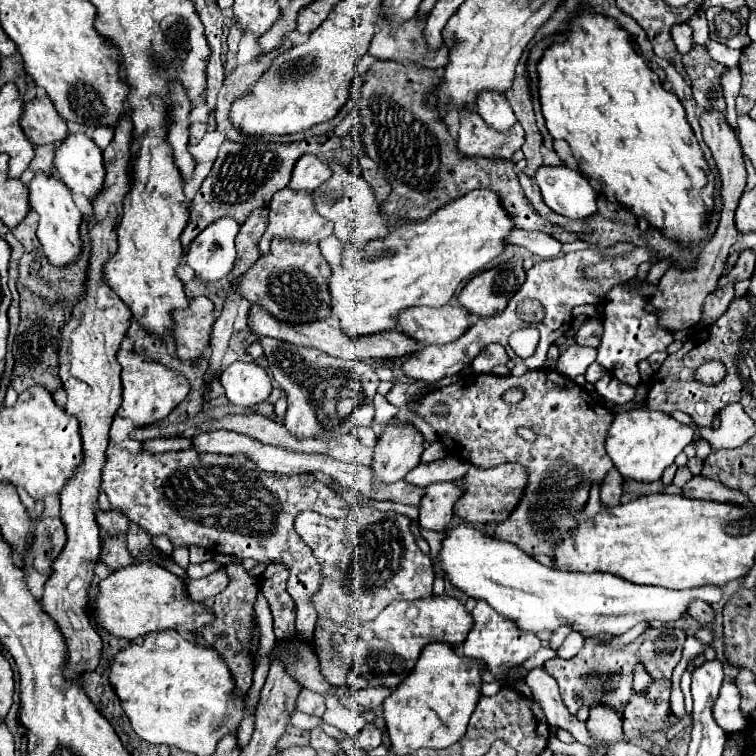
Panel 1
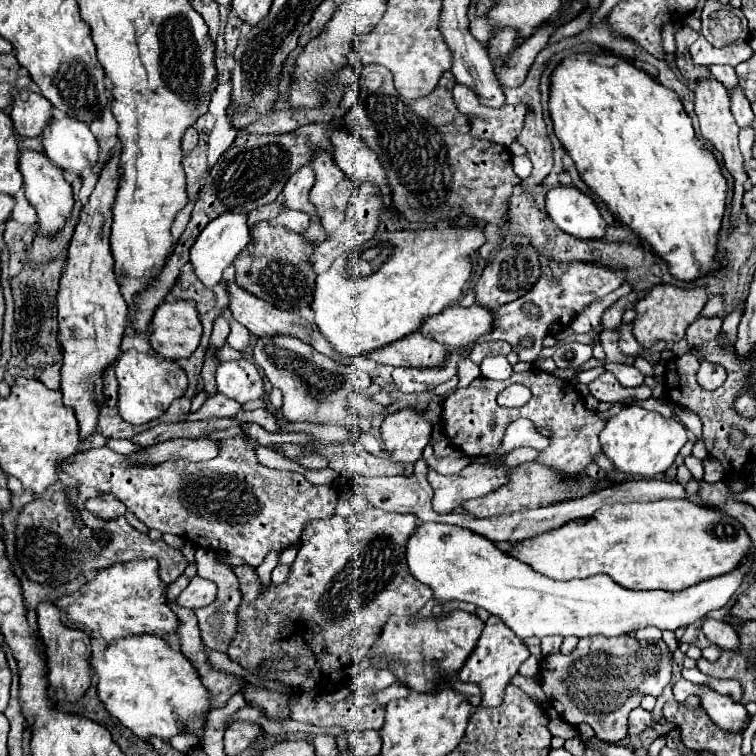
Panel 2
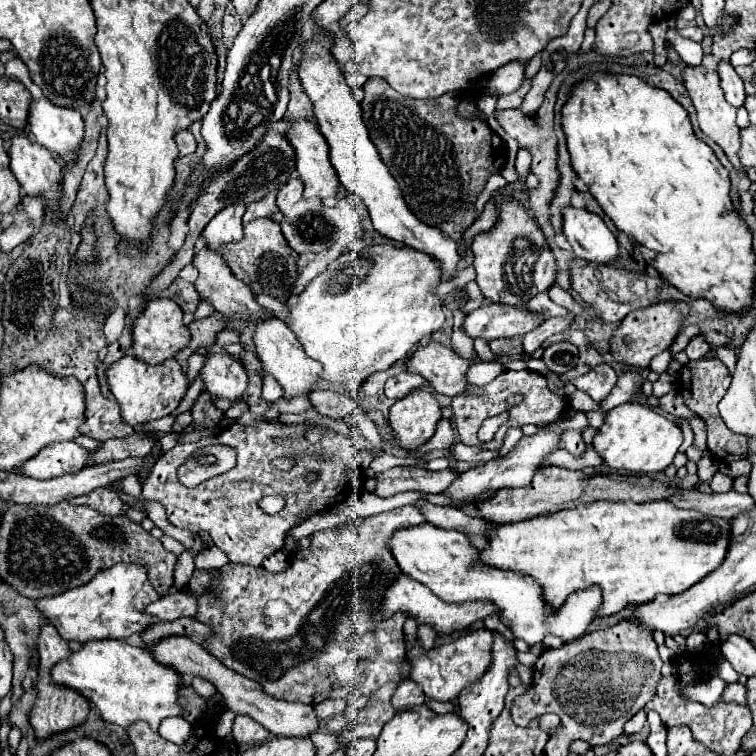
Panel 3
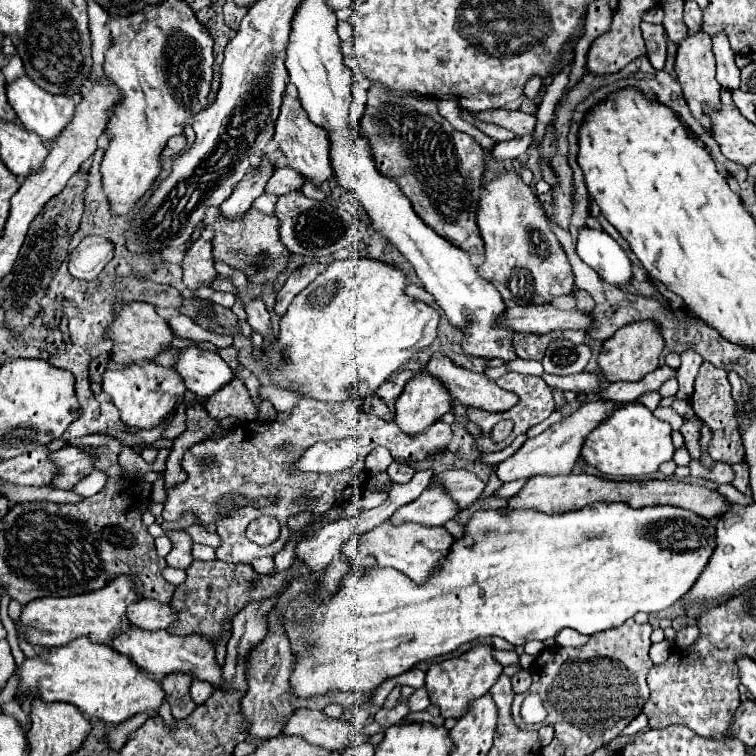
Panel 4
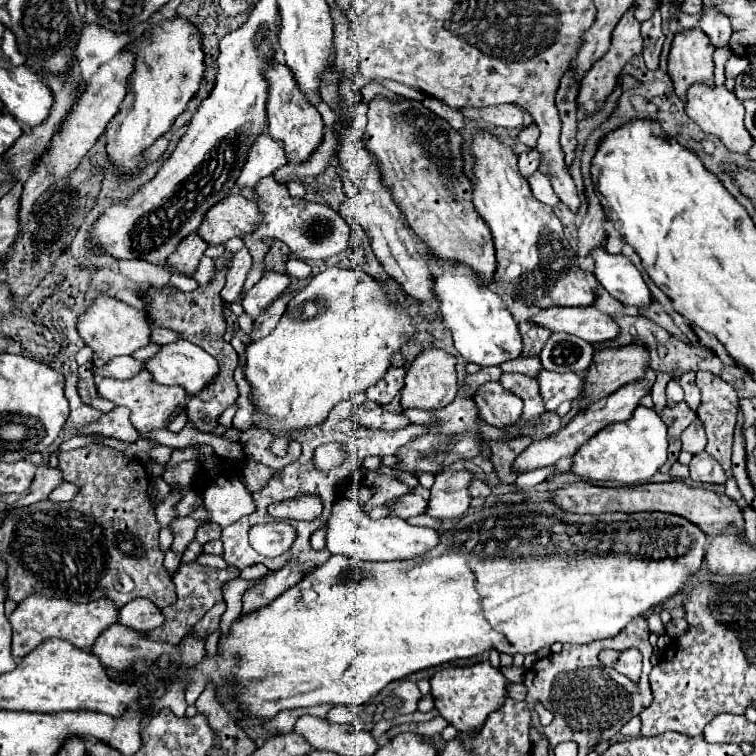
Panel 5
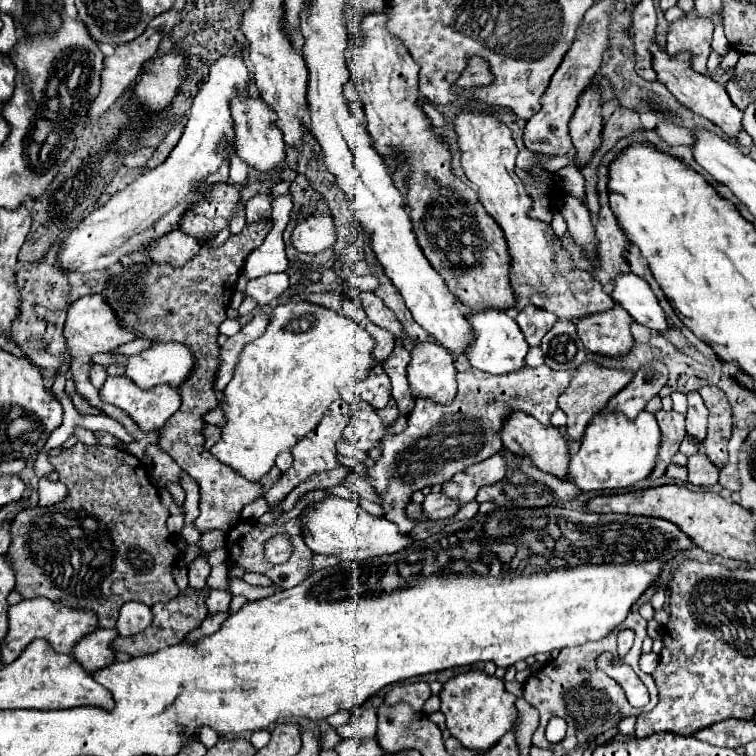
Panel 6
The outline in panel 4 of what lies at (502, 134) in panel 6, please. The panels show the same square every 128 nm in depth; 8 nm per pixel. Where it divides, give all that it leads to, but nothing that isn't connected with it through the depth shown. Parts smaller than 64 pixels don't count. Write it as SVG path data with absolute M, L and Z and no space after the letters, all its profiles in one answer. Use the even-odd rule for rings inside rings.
M506 172L484 186L478 204L478 228L484 240L484 262L478 272L484 280L492 282L504 300L512 298L514 304L548 304L554 296L568 296L574 290L574 274L570 262L546 222L546 212L538 204L538 196L514 172Z

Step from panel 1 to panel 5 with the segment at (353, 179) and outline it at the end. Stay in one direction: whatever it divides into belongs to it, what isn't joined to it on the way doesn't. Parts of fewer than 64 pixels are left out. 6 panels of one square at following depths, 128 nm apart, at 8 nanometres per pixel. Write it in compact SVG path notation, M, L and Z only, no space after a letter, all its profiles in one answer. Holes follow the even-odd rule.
M274 64L268 68L266 74L270 88L268 88L268 132L274 140L284 144L286 160L304 164L310 160L310 156L316 152L316 148L322 144L324 138L324 120L316 108L306 100L306 96L298 90L298 84L288 70L286 64Z

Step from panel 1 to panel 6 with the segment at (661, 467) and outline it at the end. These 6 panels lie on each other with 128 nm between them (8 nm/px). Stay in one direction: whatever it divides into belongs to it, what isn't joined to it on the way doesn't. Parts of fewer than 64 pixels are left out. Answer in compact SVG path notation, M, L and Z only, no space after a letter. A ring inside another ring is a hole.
M640 412L636 420L616 414L596 414L588 424L582 446L568 464L570 480L582 490L604 490L604 488L628 488L652 474L656 456L660 450L660 428L650 412Z

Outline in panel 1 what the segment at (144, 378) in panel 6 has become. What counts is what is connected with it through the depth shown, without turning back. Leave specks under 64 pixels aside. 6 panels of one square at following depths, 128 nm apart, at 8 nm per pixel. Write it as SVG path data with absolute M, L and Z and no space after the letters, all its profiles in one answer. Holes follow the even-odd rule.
M234 362L224 368L220 384L226 390L226 398L244 408L254 408L256 404L266 402L272 392L272 380L266 370L248 362Z

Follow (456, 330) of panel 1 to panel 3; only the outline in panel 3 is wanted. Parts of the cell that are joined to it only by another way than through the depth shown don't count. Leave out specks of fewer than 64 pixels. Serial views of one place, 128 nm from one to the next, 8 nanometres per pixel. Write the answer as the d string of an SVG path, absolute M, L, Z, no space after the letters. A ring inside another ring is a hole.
M484 304L466 314L462 330L470 338L512 338L534 330L542 322L540 316L526 312L518 306Z

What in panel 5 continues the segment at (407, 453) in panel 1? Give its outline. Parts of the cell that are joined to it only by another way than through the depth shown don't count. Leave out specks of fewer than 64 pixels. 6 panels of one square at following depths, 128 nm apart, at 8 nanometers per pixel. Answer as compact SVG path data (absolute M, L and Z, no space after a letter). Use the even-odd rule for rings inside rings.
M426 348L422 350L416 360L408 366L406 370L406 380L404 380L404 388L402 388L402 396L400 396L400 406L402 410L410 410L410 408L418 408L418 410L426 410L426 412L436 412L440 408L444 408L446 404L450 404L458 392L456 388L456 358L450 356L444 350L436 350L436 348Z

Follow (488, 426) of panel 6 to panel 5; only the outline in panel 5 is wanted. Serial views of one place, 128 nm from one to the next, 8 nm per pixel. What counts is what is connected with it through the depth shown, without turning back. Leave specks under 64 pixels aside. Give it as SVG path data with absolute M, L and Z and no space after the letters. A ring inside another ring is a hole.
M488 366L488 368L482 368L478 374L466 376L466 388L456 394L458 402L452 402L446 408L434 412L436 422L430 426L430 434L408 442L404 448L400 448L400 452L396 452L396 456L400 460L400 464L396 468L408 470L408 472L426 470L426 472L438 474L442 470L442 466L454 464L458 460L474 458L480 452L482 446L480 446L480 430L476 426L476 422L478 422L478 408L476 408L472 396L476 394L476 388L480 384L484 384L488 380L498 380L500 374L502 374L500 366ZM542 370L536 378L540 382L540 394L544 398L546 412L556 410L562 400L574 400L584 386L584 380L574 372L560 374L560 372Z

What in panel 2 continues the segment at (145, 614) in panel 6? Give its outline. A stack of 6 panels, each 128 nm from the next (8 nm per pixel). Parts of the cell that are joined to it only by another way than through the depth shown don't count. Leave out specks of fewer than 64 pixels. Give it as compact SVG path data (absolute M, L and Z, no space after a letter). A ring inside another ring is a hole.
M194 576L190 580L190 584L182 590L178 604L194 610L200 606L208 606L212 600L216 600L216 584L212 584L210 580L204 580L200 576Z

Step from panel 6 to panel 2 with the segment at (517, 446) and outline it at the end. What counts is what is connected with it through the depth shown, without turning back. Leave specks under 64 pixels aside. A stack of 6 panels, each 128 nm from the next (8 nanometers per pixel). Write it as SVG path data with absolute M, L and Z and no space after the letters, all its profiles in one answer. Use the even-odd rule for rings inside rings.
M414 332L412 336L404 336L404 340L396 340L396 344L376 348L366 358L390 366L440 366L444 356L446 348L442 344Z

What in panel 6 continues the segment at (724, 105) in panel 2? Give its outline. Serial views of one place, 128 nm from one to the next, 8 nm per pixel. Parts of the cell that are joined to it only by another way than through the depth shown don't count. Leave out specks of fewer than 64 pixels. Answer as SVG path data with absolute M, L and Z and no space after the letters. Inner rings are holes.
M694 12L686 14L684 18L670 24L666 50L670 56L678 56L680 52L692 54L690 56L692 70L696 70L700 74L708 74L706 62L712 52L712 48L710 48L712 32L714 32L714 26L710 20L700 18Z

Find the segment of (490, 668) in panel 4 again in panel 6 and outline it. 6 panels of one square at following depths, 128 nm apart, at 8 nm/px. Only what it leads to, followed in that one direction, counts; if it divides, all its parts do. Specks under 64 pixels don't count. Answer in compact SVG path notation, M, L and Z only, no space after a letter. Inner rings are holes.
M470 670L466 674L452 676L442 686L440 700L440 712L446 716L446 726L452 736L476 752L484 752L494 746L512 728L516 718L516 696L506 692L504 680L490 676L484 670Z

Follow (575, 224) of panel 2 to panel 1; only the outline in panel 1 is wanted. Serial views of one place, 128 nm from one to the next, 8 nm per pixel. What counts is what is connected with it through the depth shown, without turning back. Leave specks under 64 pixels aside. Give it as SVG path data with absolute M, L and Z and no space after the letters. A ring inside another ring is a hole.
M582 10L582 12L578 12L578 14L570 20L570 24L568 24L566 42L554 42L554 44L550 44L550 46L546 48L546 52L542 54L542 58L540 58L538 66L536 66L536 74L538 74L538 94L540 94L542 114L544 114L544 118L546 118L546 128L548 128L548 132L552 134L552 138L564 138L564 140L570 144L572 154L574 154L574 158L578 160L578 168L580 168L580 172L582 172L582 174L580 174L578 170L566 166L564 162L560 162L558 166L546 166L546 164L544 164L544 166L540 166L540 168L536 170L534 180L536 180L536 184L538 184L540 190L542 190L544 202L546 202L554 212L560 212L560 214L564 214L564 216L568 216L568 218L574 218L574 220L592 216L598 208L596 208L596 192L594 192L594 188L590 186L588 178L596 178L596 180L602 184L602 192L604 192L604 196L606 196L610 202L616 200L616 202L628 206L636 216L646 216L648 222L650 222L650 226L660 228L666 236L676 238L676 240L680 240L680 242L696 242L696 240L702 240L702 238L704 238L706 216L708 216L708 212L712 210L714 176L708 176L708 174L706 174L706 172L708 172L708 164L706 164L704 154L702 154L702 150L700 150L700 146L698 146L698 140L696 140L696 136L694 136L694 132L692 132L692 128L690 128L690 124L688 124L688 120L686 120L684 106L680 104L680 100L678 100L676 96L672 96L672 92L666 92L666 90L662 88L662 82L660 82L658 74L648 66L648 62L644 60L644 54L638 50L638 46L636 46L636 44L632 42L632 38L630 38L630 34L618 24L616 18L610 18L610 16L604 16L604 14L596 14L596 12L592 12L592 10Z

